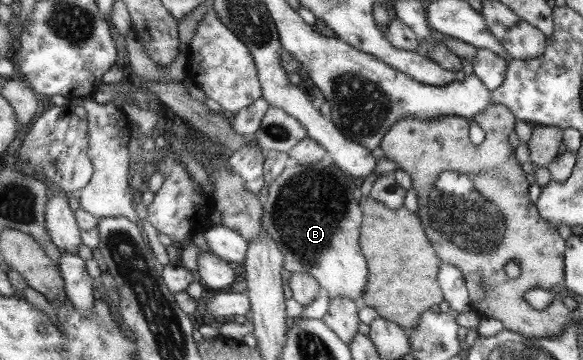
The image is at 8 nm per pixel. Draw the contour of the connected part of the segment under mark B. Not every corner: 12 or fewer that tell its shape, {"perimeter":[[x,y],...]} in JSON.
{"perimeter":[[329,160],[285,168],[262,224],[289,275],[360,303],[364,212]]}

